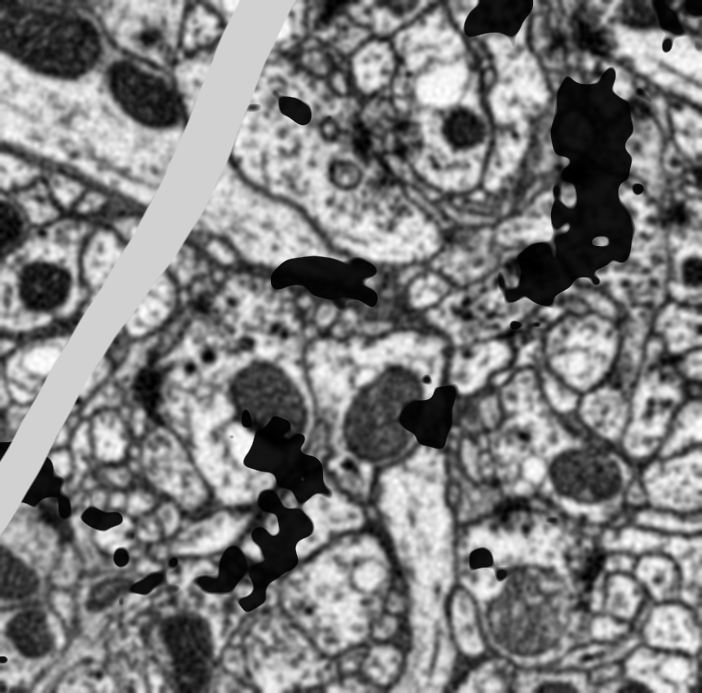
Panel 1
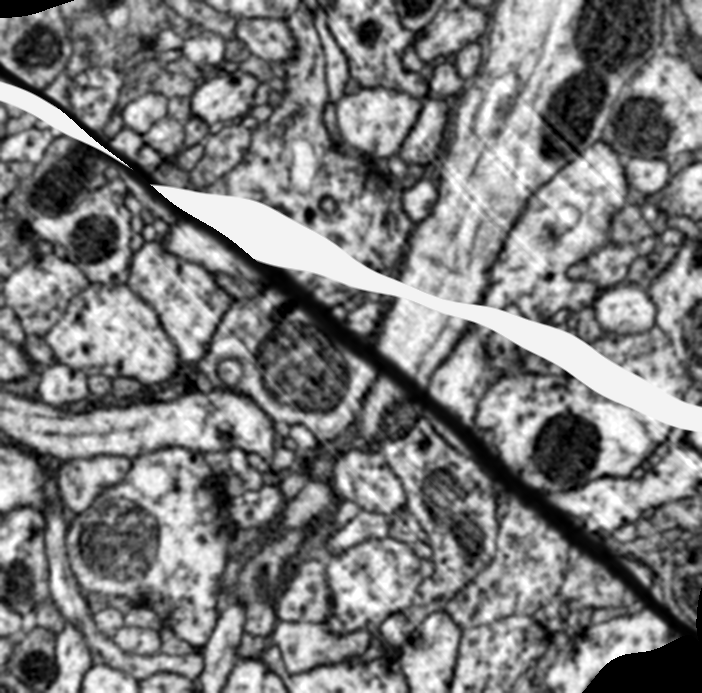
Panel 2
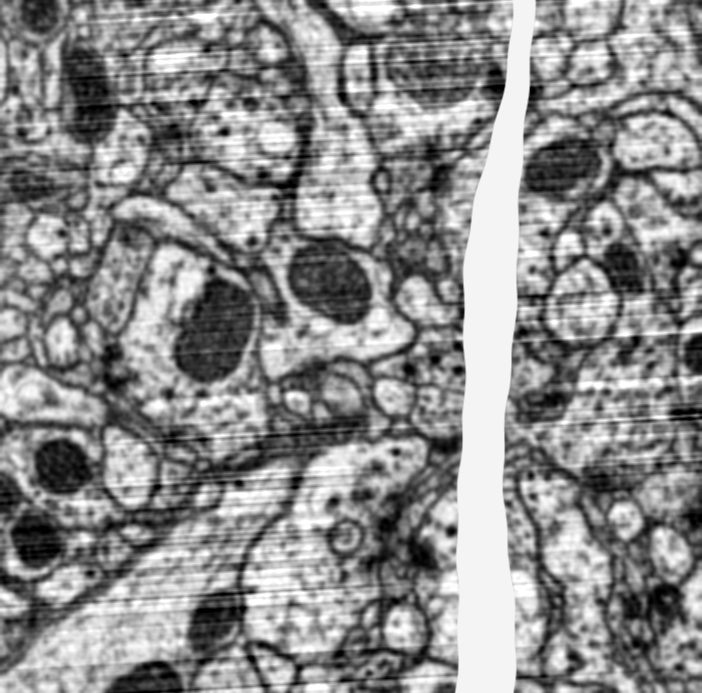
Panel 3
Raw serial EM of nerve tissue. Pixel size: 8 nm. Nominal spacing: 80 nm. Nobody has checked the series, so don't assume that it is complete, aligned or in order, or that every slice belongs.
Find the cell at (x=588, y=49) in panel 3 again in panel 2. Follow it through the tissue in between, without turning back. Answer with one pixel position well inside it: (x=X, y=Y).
(x=170, y=689)

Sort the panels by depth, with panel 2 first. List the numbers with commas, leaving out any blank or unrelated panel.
2, 1, 3

